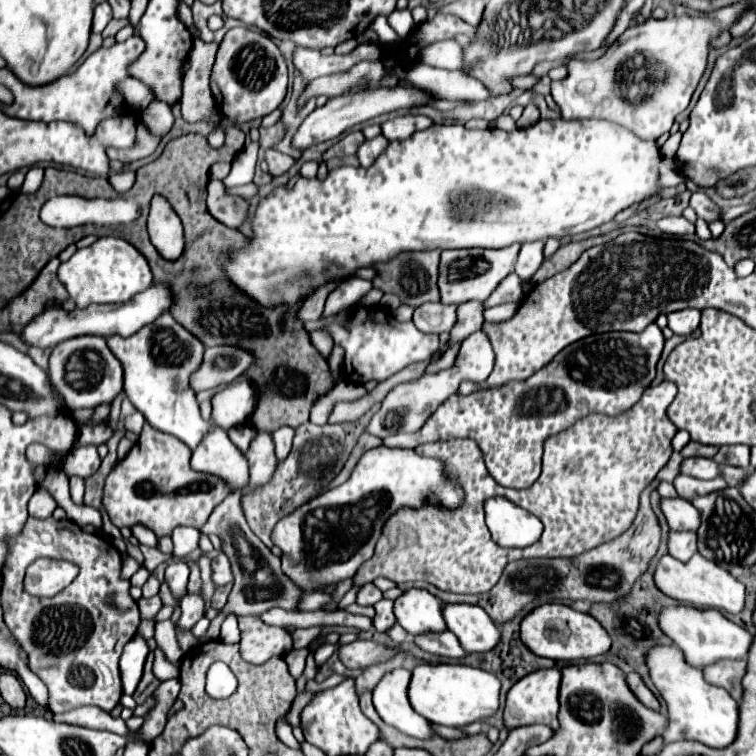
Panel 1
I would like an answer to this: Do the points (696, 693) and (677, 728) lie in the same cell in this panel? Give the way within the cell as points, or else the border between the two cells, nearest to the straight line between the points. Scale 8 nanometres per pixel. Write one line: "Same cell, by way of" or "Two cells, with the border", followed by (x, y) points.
Same cell, by way of (696, 715)

